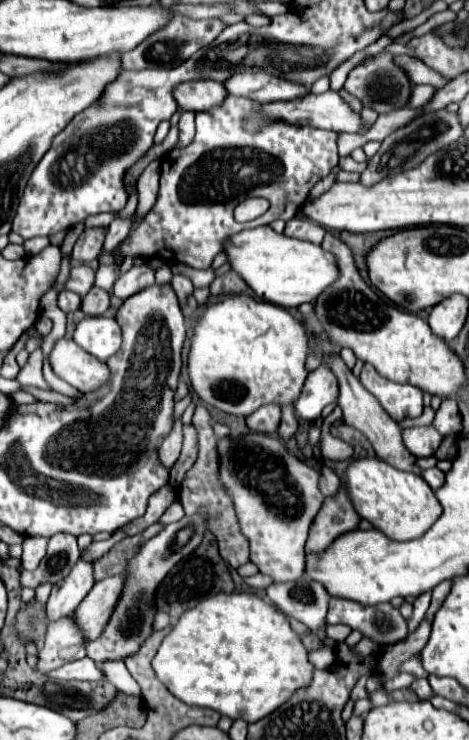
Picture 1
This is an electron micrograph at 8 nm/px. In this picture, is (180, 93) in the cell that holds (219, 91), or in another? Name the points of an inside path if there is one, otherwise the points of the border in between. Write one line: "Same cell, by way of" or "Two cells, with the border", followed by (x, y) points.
Same cell, by way of (209, 100)

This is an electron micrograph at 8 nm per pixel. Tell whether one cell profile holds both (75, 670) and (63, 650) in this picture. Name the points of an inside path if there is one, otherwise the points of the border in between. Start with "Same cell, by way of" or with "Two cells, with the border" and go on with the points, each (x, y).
Two cells, with the border (46, 673), (49, 673), (51, 670), (60, 668), (61, 666), (63, 666), (63, 664), (87, 657)

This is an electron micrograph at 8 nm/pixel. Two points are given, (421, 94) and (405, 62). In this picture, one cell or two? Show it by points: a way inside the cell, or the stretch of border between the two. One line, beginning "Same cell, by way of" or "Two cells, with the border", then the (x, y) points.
Two cells, with the border (414, 86), (428, 84), (439, 88)

